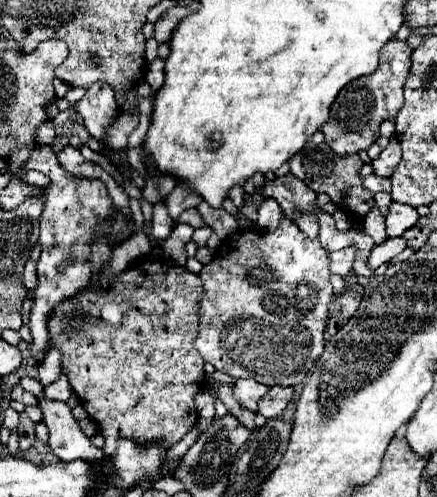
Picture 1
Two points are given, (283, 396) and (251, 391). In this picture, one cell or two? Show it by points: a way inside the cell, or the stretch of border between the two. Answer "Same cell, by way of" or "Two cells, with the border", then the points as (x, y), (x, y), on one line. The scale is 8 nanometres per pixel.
Two cells, with the border (257, 413), (258, 402), (261, 399), (263, 399), (264, 394), (268, 393), (269, 387)

